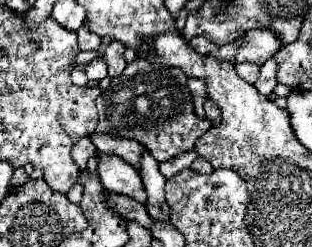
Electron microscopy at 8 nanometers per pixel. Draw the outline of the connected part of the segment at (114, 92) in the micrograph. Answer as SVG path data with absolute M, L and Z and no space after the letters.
M137 57L133 63L125 67L125 71L111 79L111 85L101 91L97 97L99 125L95 135L107 133L107 125L113 135L135 139L147 147L147 151L161 163L177 157L179 153L191 151L195 147L195 139L199 139L211 123L207 119L199 119L193 111L191 95L183 95L175 91L189 91L187 77L181 69L165 67L165 65L149 65Z

